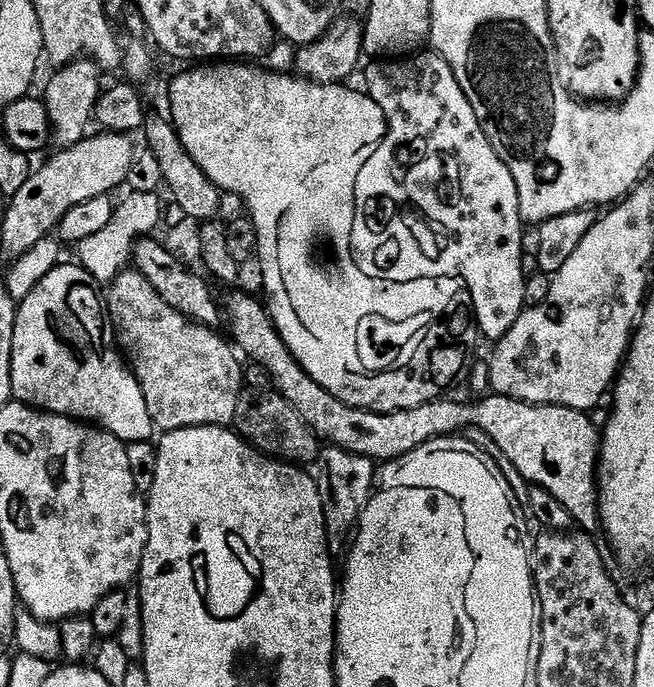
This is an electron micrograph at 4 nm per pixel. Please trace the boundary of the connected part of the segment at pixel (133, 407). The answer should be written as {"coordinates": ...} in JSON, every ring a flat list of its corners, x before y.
{"coordinates":[[64,262,50,270,50,274,46,274,46,278,34,286,25,300,19,301,12,339,12,395,21,404,52,412,55,416,71,416,74,420,99,426,125,442,151,441,154,425,148,413,146,398,125,357,113,341,113,345,108,341,109,329,106,327,102,296,91,286,85,268,76,262]]}

